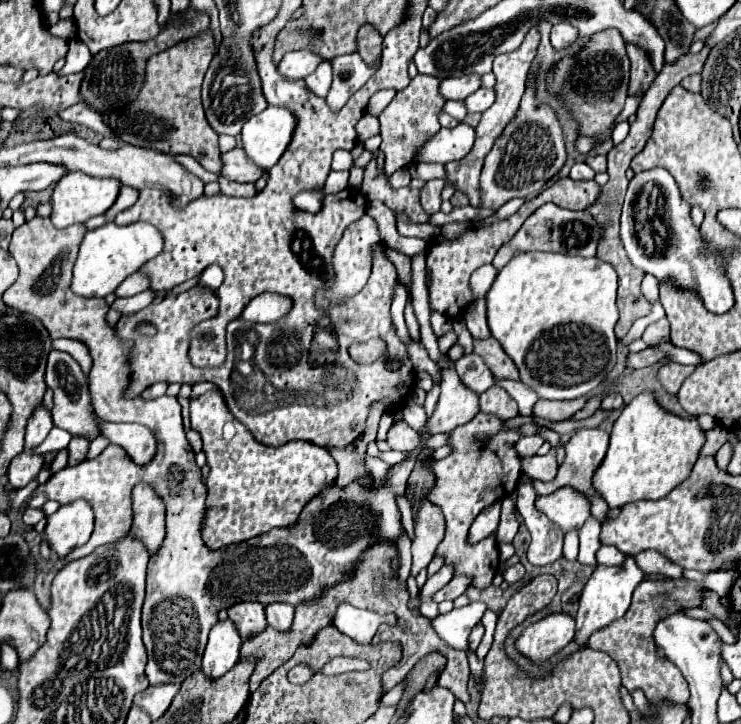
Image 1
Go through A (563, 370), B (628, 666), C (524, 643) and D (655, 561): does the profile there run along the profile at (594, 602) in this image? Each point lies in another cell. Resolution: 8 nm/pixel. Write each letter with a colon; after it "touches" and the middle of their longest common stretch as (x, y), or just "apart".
A: apart
B: touches (618, 619)
C: touches (574, 628)
D: touches (638, 565)

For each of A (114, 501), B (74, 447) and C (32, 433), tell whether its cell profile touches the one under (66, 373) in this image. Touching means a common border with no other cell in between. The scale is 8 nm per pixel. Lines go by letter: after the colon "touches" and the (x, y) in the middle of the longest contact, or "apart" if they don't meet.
A: touches (91, 399)
B: touches (82, 435)
C: touches (52, 419)

